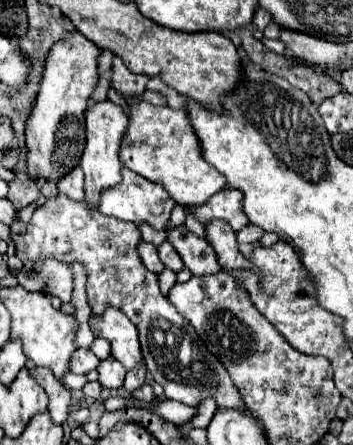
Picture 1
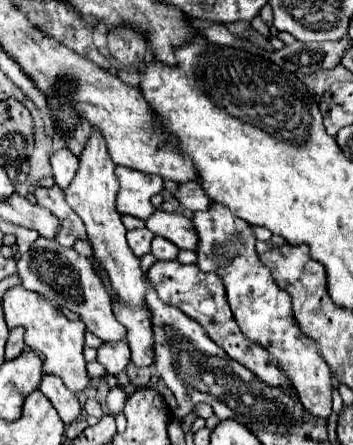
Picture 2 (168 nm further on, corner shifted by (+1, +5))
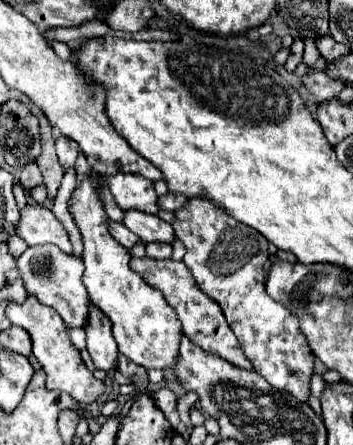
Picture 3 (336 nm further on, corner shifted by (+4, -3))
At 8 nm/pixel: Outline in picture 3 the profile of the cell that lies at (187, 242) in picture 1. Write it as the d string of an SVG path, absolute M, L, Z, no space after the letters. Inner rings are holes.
M130 210L130 212L124 214L124 226L128 230L132 230L134 234L138 234L144 242L172 244L174 238L176 238L172 224L168 224L166 220L162 220L154 214L144 214L144 212Z

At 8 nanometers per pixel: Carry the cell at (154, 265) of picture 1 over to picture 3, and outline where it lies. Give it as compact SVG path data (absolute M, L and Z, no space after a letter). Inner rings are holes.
M110 222L110 232L112 232L112 236L124 246L124 248L132 248L134 244L138 244L138 242L142 242L140 240L140 236L136 236L134 232L130 232L126 226L122 226L122 224L116 224L116 222Z

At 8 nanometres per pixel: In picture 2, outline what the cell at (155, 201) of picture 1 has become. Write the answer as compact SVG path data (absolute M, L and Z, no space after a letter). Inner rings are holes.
M115 168L115 176L119 180L119 214L131 214L141 220L151 216L151 210L155 210L151 198L163 190L163 180L159 176L135 172L131 168Z

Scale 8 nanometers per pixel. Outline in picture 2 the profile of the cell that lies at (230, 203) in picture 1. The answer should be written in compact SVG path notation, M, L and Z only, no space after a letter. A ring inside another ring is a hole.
M191 180L191 182L183 182L177 186L177 190L173 192L173 196L191 212L197 210L207 210L211 200L207 198L207 194L203 192L203 188L199 188L199 182Z

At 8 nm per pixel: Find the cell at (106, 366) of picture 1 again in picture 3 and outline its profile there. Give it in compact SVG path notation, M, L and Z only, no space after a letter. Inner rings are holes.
M96 306L90 308L90 320L84 330L88 340L88 352L94 360L96 370L114 370L118 366L118 348L112 336L112 324Z

